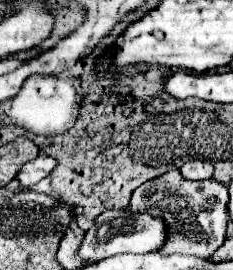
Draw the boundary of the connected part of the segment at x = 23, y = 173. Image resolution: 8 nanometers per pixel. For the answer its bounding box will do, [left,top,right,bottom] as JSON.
[16,154,56,188]

